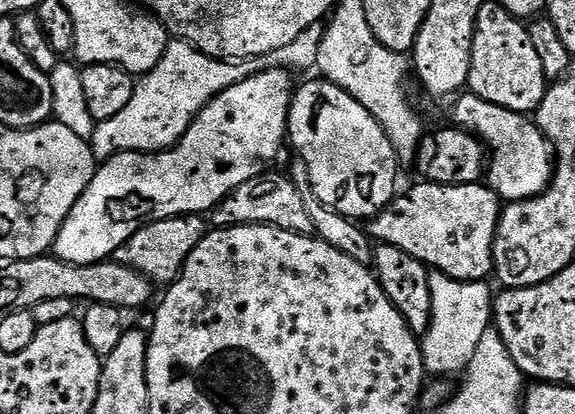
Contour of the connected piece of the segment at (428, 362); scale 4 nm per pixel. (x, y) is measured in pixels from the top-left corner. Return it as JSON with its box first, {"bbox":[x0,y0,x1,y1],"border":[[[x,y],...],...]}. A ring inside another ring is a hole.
{"bbox":[422,272,493,379],"border":[[[429,272],[433,315],[429,331],[422,334],[423,368],[428,374],[443,379],[447,373],[462,374],[481,343],[481,335],[493,325],[493,292],[490,284],[458,281],[444,273]]]}

